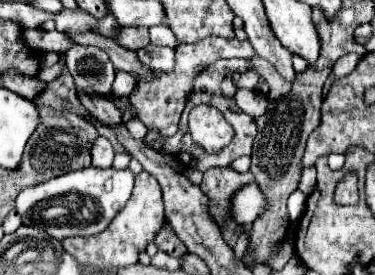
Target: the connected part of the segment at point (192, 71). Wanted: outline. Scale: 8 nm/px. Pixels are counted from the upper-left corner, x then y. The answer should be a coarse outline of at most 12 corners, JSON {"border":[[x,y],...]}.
{"border":[[207,37],[175,49],[171,73],[139,81],[131,103],[147,129],[171,137],[199,69],[253,59],[251,43]]}

